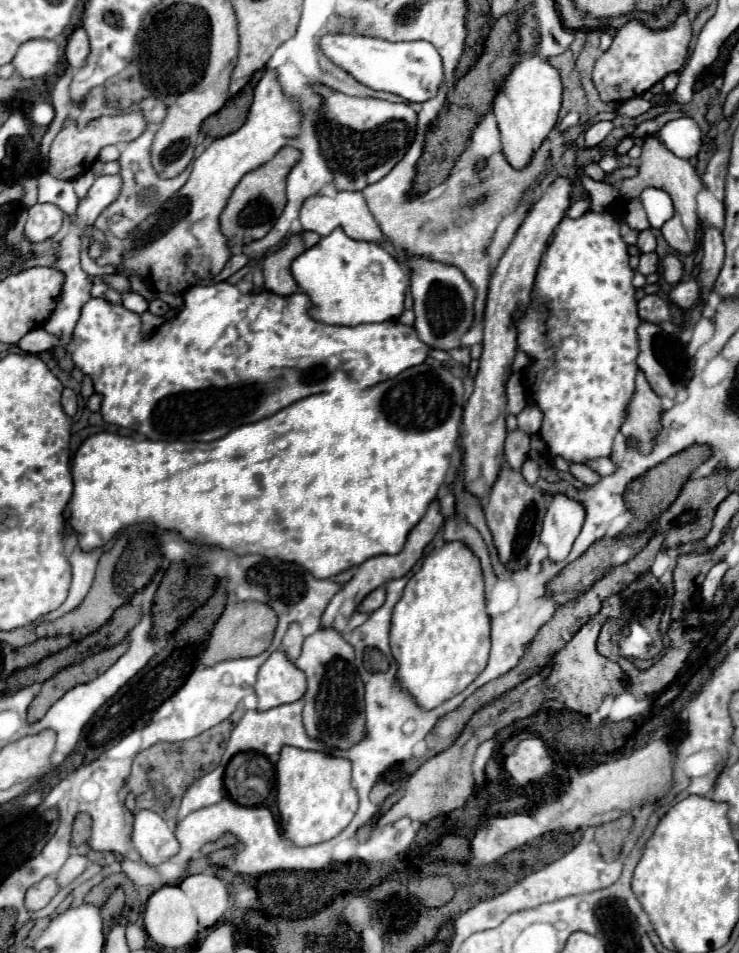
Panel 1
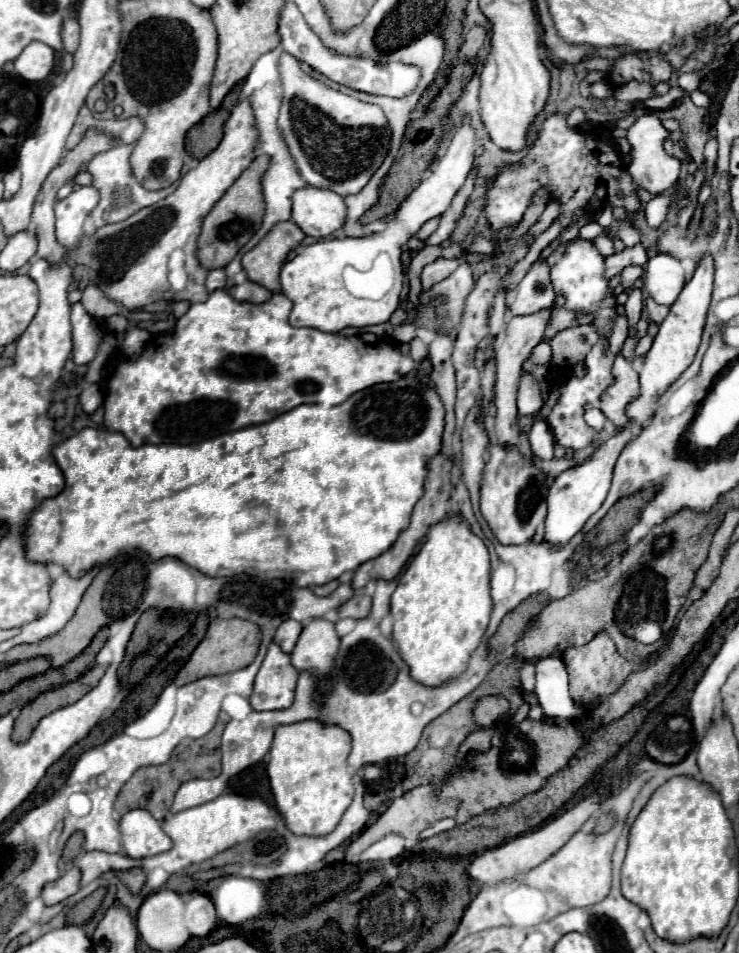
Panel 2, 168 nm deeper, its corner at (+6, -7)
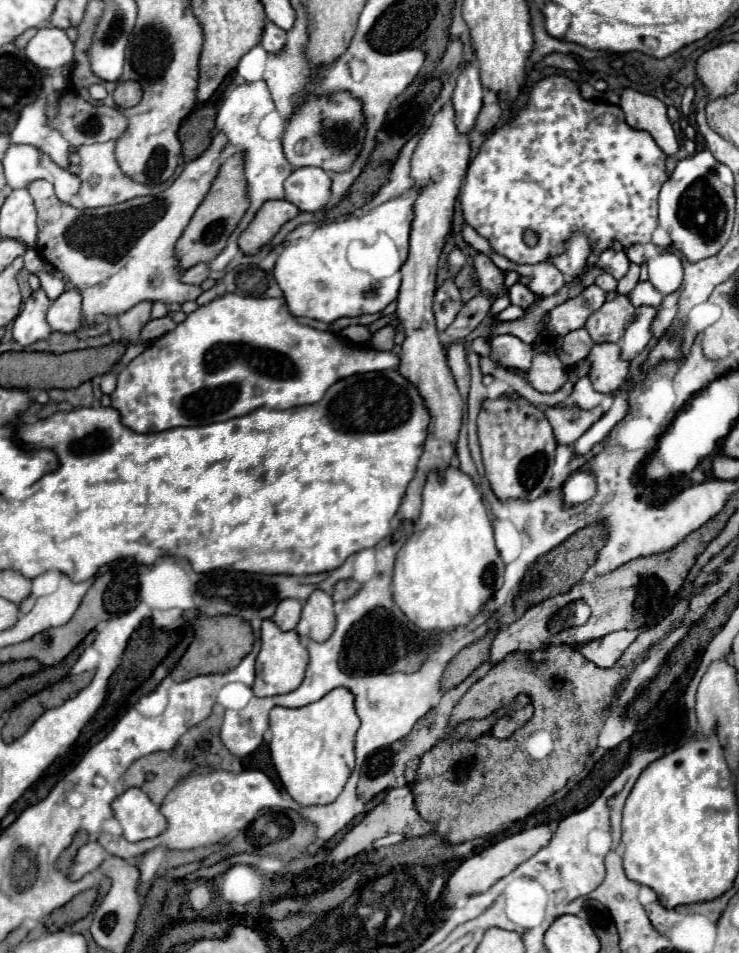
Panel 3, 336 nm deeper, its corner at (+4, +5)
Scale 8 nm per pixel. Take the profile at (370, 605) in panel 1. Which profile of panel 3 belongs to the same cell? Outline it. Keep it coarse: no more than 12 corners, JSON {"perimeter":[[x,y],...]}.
{"perimeter":[[340,580],[334,586],[336,602],[348,600],[360,588],[356,580]]}

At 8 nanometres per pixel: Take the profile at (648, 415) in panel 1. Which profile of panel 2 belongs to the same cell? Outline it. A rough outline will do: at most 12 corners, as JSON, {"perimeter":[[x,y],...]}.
{"perimeter":[[622,354],[598,408],[618,430],[638,398],[638,370]]}

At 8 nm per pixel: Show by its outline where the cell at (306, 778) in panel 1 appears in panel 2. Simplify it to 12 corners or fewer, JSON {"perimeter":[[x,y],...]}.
{"perimeter":[[276,730],[268,778],[292,834],[328,836],[354,798],[350,736]]}

